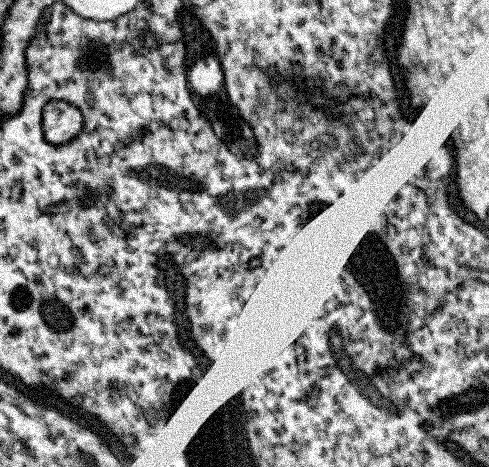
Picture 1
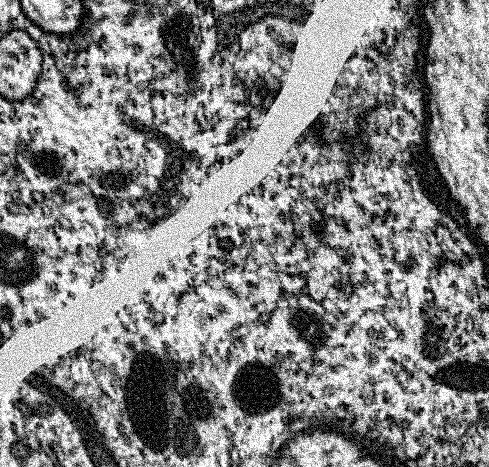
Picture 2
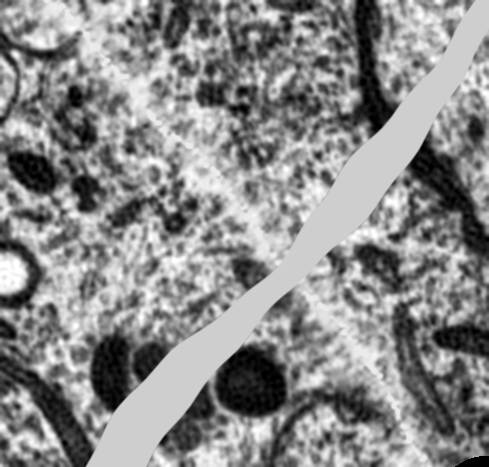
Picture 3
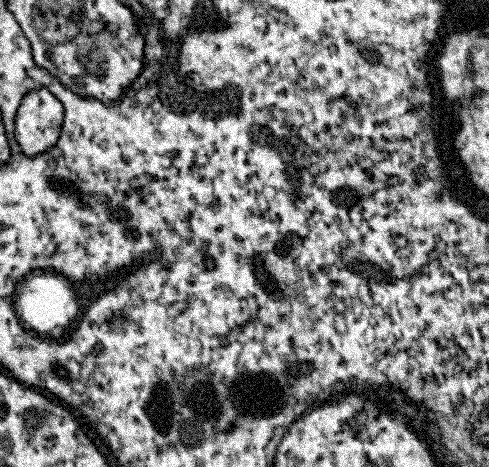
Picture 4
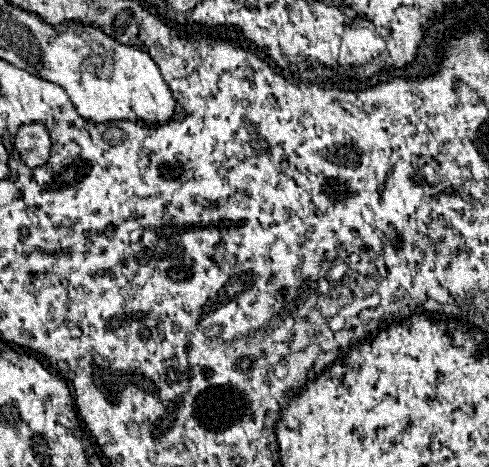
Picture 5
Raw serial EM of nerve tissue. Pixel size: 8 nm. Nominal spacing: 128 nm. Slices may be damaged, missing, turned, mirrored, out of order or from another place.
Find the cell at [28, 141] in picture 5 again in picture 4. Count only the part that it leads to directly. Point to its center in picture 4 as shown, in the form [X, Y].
[39, 118]

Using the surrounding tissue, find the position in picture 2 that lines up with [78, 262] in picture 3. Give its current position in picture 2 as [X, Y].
[92, 262]

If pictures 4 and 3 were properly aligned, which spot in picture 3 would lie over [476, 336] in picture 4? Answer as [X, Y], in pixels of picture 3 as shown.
[452, 306]

